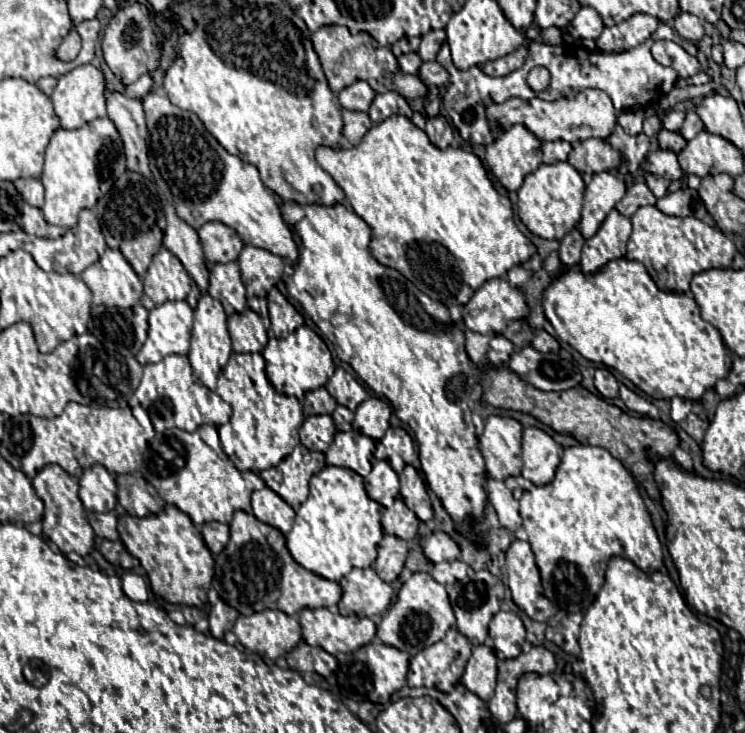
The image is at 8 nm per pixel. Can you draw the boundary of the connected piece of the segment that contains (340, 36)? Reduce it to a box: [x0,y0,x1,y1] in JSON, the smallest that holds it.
[312,26,428,98]

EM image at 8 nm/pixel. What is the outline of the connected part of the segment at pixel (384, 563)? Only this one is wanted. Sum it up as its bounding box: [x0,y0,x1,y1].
[374,536,408,584]

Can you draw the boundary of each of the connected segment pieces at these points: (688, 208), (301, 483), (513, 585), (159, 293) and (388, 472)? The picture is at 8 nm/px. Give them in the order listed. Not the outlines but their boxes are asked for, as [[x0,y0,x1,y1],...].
[[656,190,696,216],[260,444,324,508],[506,542,558,622],[142,246,192,304],[364,462,400,508]]

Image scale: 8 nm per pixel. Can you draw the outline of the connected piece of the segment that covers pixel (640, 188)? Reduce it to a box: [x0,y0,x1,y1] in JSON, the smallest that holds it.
[616,182,656,218]

